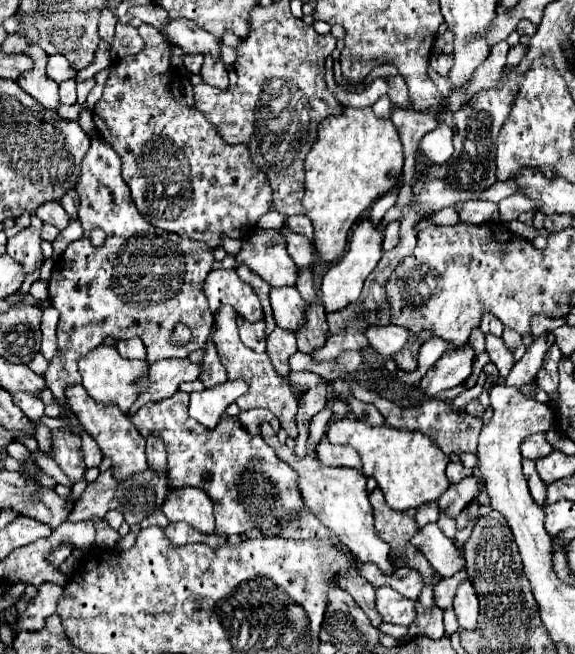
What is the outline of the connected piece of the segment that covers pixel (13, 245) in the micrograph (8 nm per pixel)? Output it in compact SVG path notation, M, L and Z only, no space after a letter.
M25 228L7 240L7 254L17 260L25 274L33 274L43 264L43 250L39 230Z

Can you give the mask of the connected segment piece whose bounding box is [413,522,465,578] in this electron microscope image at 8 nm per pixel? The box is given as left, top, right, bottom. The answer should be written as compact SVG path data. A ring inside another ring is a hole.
M435 522L421 528L413 536L413 544L425 554L425 558L431 562L433 570L437 574L441 574L443 578L453 576L455 572L465 568L463 554L459 552L455 542L441 532L441 528Z

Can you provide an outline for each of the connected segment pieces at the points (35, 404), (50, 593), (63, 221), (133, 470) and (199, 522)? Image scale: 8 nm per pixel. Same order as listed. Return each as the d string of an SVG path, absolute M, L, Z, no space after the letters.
M15 392L13 400L25 412L25 416L31 422L35 422L35 420L39 420L43 416L43 402L37 396L29 396L27 392Z
M45 582L39 586L37 598L33 598L21 618L17 618L15 632L19 630L41 630L45 626L45 620L57 612L57 604L61 602L65 586Z
M45 202L37 208L37 218L45 224L53 224L57 230L63 230L69 224L67 212L61 208L59 202Z
M71 386L67 392L67 400L71 410L77 414L81 426L95 438L95 442L99 444L103 458L111 460L111 468L113 474L117 476L117 480L127 480L135 474L141 474L147 470L147 456L145 456L145 438L137 432L137 428L133 428L133 422L129 420L129 416L125 416L115 404L103 406L97 404L87 392L85 388L79 386Z
M187 486L171 490L163 504L163 512L169 522L187 522L191 528L203 534L211 534L215 530L213 500L209 500L209 496L205 496L205 492L199 488Z

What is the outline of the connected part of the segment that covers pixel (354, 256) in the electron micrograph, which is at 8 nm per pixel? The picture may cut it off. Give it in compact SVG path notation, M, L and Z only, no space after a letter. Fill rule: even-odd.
M363 218L353 234L351 234L351 242L349 242L349 250L341 256L341 260L337 260L323 276L323 284L321 284L321 300L327 312L337 312L341 308L345 308L347 304L355 302L361 294L363 282L365 278L373 272L373 268L377 266L377 262L381 260L381 242L383 242L383 234L375 230L375 226L369 222L369 218Z

